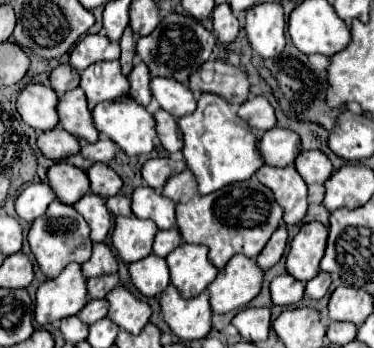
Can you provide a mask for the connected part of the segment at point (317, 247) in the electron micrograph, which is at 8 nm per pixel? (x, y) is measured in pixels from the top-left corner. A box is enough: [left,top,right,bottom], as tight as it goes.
[286,223,328,281]

